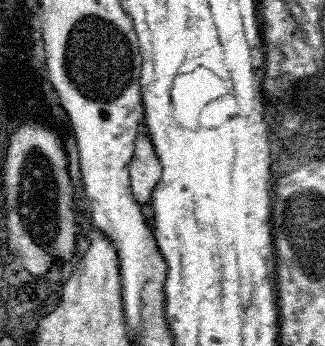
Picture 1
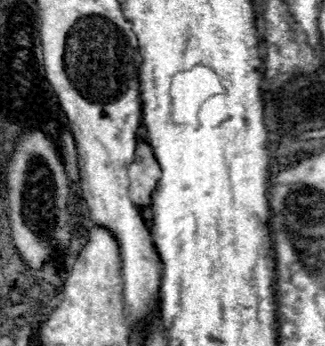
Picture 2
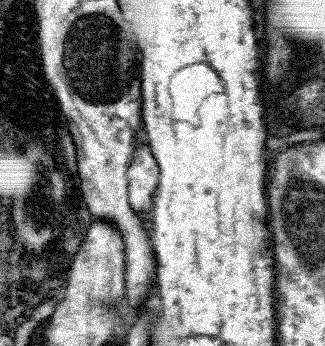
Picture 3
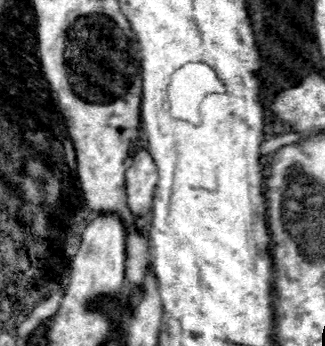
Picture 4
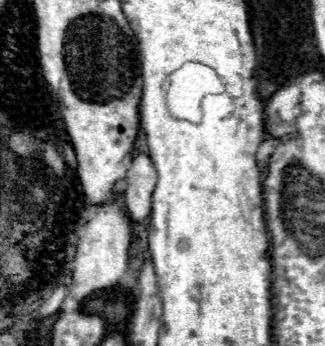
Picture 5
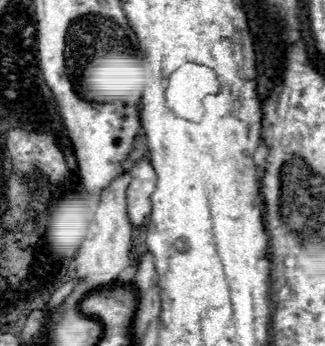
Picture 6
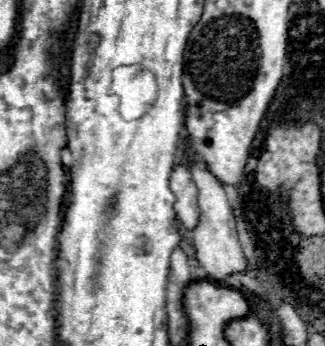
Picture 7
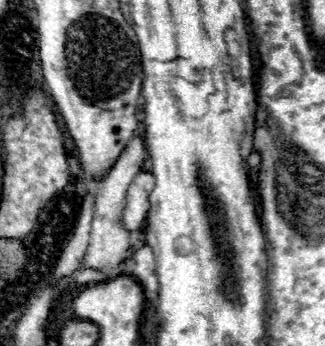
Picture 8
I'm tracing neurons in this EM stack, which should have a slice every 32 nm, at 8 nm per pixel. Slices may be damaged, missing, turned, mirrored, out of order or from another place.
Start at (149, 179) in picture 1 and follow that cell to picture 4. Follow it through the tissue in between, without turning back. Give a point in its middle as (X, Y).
(142, 177)

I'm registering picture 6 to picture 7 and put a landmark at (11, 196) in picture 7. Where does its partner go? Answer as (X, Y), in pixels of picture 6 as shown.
(313, 196)

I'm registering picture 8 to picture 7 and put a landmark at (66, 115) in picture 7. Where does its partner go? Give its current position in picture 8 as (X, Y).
(258, 115)

